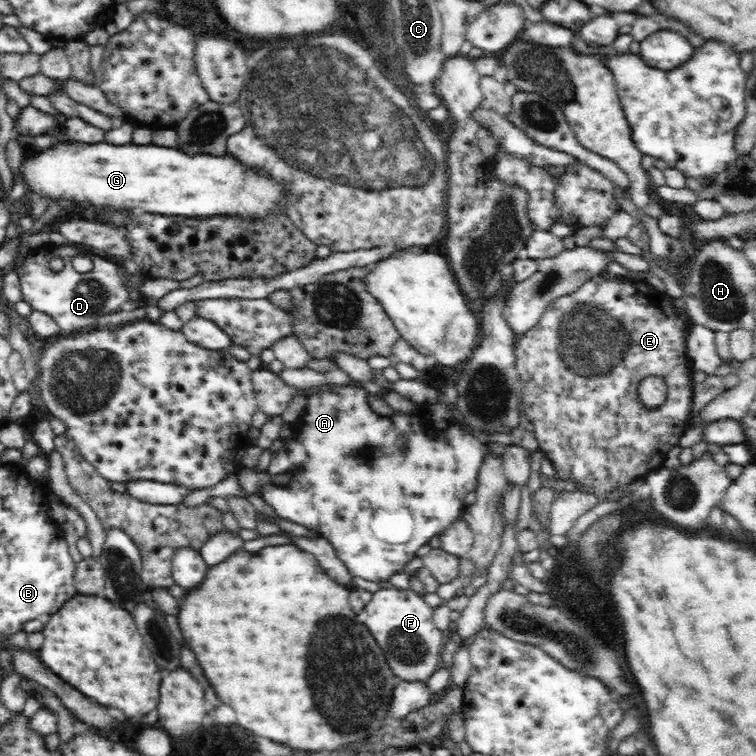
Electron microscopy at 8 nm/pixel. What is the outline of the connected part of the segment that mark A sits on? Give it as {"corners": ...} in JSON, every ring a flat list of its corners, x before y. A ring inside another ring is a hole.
{"corners":[[356,382,347,385,326,385,318,392,310,393,307,396,308,404,306,404,305,412,300,416,301,419,298,422,299,431,289,441,284,441,285,445,279,451,273,453,267,469,270,476,288,474,290,470,292,476,290,476,288,484,266,483,261,488,259,495,274,508,275,513,280,518,286,518,286,520,305,526,311,531,320,532,320,536,324,536,336,548,338,558,342,558,342,562,346,564,346,568,350,570,352,576,360,576,364,580,372,580,378,583,387,581,392,574,405,572,406,564,417,557,416,552,420,546,424,546,430,542,430,539,439,536,449,524,456,522,464,514,464,510,467,508,464,497,469,492,476,490,478,472,482,462,484,462,487,445,480,443,472,434,464,432,460,426,448,428,446,432,440,434,440,438,428,438,428,434,424,432,424,420,420,416,406,416,406,414,378,416,374,410,370,410,368,394,368,387]]}

